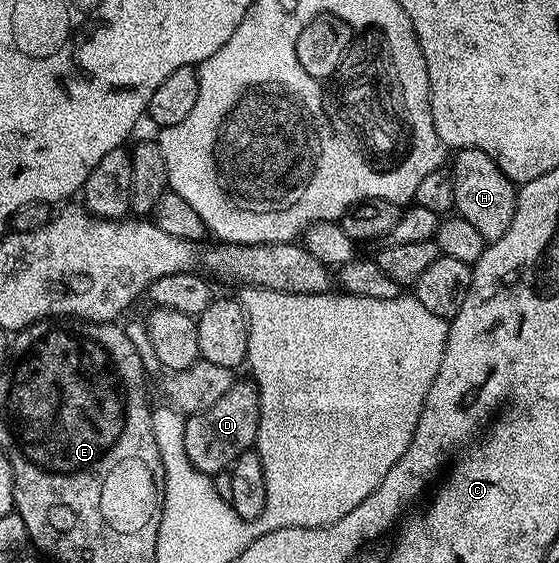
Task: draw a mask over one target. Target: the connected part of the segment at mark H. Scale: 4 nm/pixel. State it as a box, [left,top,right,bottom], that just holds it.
[453,149,518,243]

